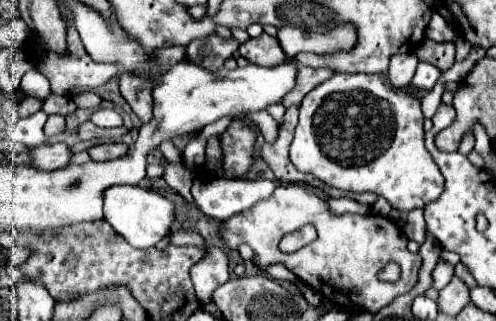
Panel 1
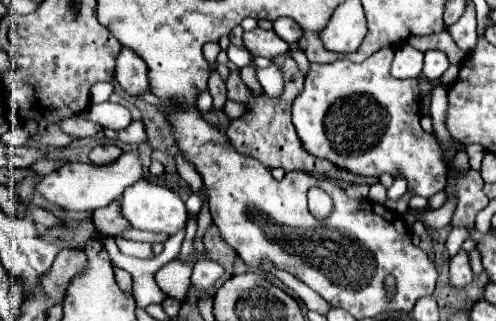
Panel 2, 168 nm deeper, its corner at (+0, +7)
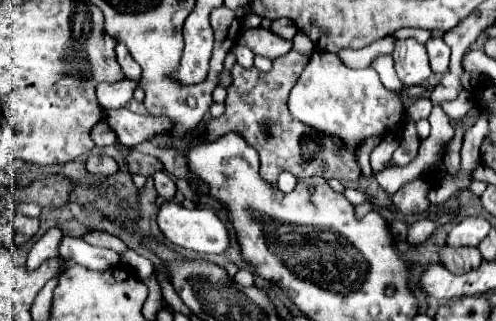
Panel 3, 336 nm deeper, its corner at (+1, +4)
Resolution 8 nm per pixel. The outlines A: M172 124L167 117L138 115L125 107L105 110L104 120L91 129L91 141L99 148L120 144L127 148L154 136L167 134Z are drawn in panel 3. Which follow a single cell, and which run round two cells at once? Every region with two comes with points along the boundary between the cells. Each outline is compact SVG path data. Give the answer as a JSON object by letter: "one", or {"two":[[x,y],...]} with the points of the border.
{"A":{"two":[[104,120],[117,136],[119,143]]}}

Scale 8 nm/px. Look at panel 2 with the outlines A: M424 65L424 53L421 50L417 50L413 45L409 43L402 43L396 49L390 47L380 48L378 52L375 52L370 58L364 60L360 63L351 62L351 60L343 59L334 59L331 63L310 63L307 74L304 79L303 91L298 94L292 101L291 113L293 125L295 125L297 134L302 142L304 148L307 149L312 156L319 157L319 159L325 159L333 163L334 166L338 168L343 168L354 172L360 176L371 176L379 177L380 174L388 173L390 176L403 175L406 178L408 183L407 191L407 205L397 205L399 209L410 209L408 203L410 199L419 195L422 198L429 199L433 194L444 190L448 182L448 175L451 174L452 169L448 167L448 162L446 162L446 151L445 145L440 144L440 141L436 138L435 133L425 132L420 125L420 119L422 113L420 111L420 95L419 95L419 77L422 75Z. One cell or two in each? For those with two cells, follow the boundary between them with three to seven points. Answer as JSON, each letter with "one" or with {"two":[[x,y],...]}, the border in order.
{"A":{"two":[[394,49],[389,72],[397,78],[418,78]]}}

